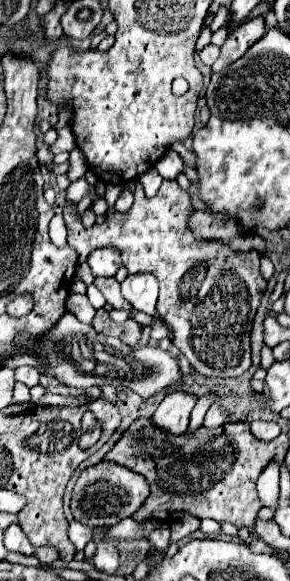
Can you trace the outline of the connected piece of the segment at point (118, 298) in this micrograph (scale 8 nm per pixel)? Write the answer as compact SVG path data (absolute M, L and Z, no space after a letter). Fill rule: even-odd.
M94 278L94 284L96 284L98 290L104 294L106 302L112 304L112 308L132 310L132 306L122 298L122 294L120 294L120 284L118 284L114 278Z

